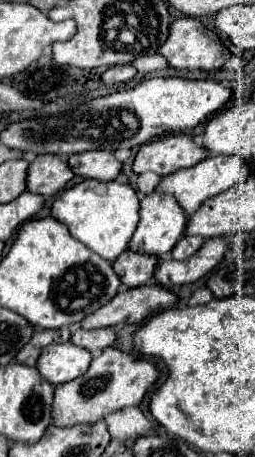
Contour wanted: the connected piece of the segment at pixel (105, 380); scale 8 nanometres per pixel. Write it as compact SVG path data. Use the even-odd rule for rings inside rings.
M107 347L101 353L101 357L91 361L87 373L83 373L81 377L69 383L61 383L55 387L53 411L51 411L53 425L73 427L81 423L93 423L93 421L105 419L109 413L115 413L123 407L139 405L147 389L157 381L157 377L159 377L159 371L151 361Z

